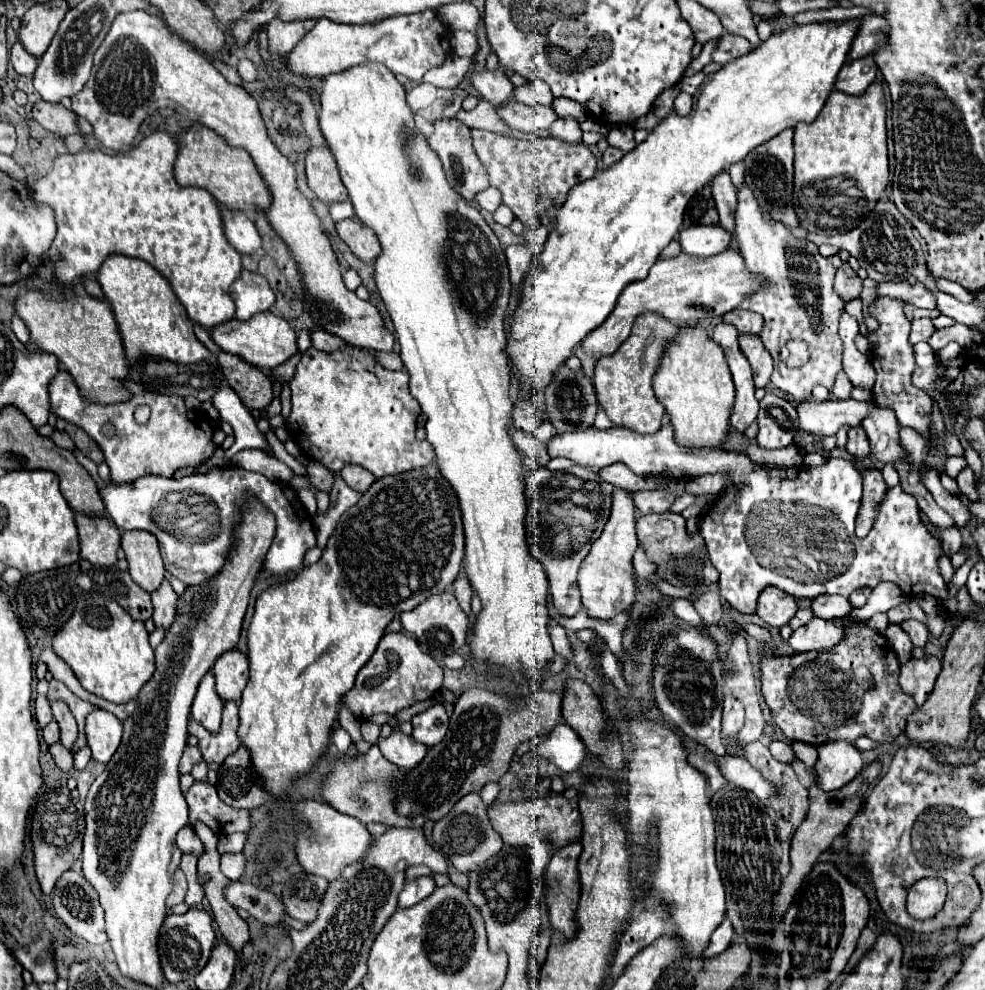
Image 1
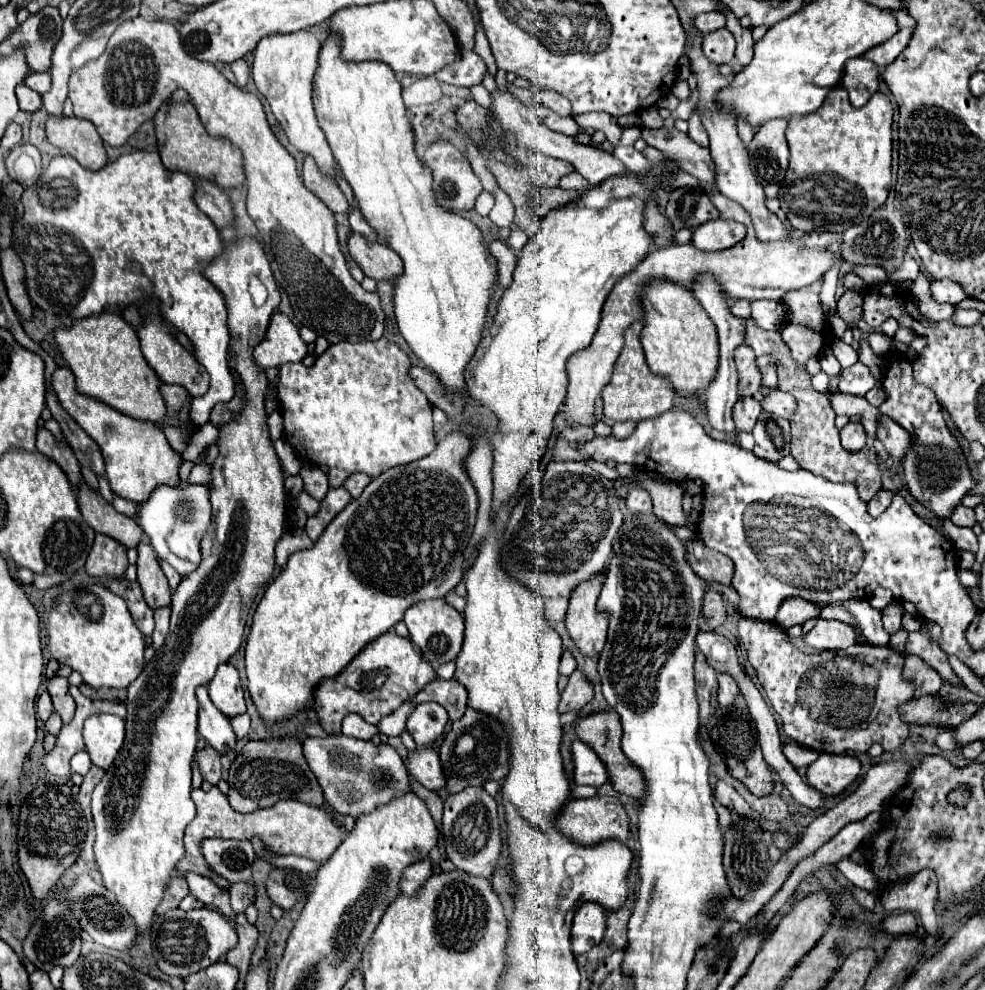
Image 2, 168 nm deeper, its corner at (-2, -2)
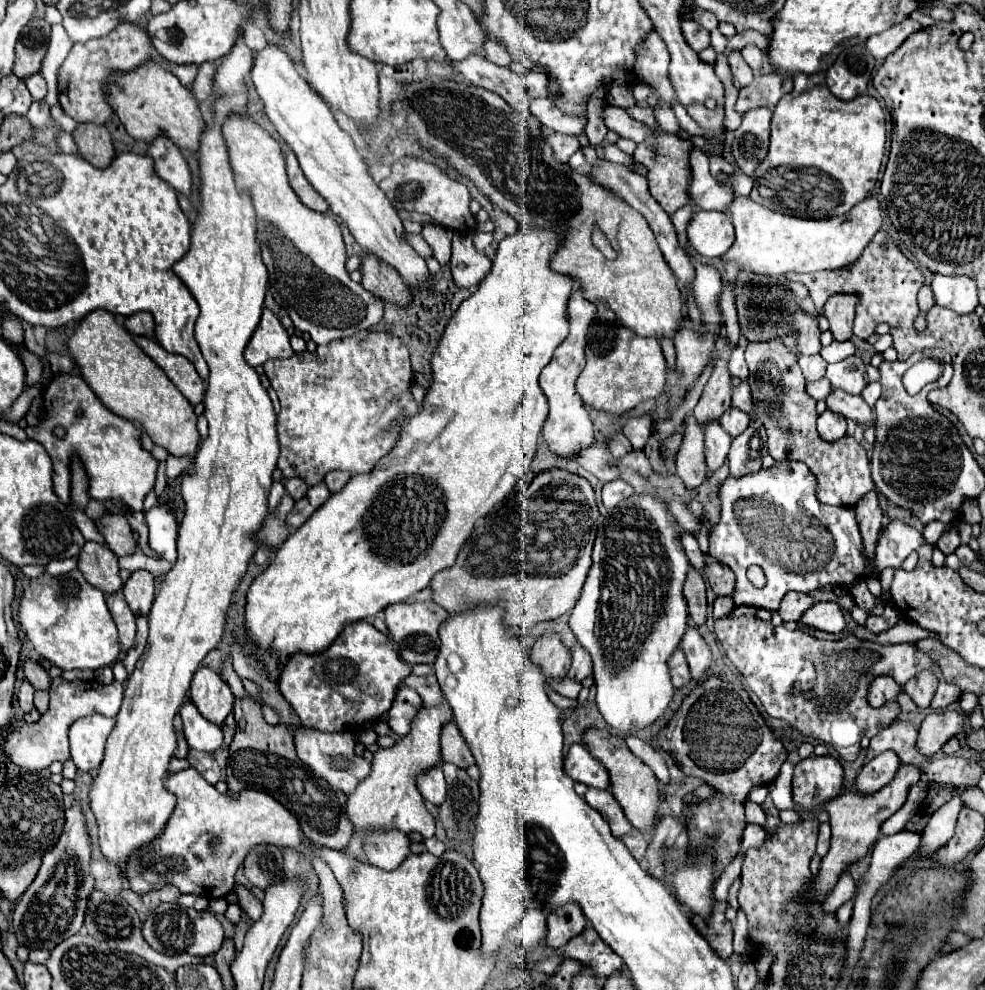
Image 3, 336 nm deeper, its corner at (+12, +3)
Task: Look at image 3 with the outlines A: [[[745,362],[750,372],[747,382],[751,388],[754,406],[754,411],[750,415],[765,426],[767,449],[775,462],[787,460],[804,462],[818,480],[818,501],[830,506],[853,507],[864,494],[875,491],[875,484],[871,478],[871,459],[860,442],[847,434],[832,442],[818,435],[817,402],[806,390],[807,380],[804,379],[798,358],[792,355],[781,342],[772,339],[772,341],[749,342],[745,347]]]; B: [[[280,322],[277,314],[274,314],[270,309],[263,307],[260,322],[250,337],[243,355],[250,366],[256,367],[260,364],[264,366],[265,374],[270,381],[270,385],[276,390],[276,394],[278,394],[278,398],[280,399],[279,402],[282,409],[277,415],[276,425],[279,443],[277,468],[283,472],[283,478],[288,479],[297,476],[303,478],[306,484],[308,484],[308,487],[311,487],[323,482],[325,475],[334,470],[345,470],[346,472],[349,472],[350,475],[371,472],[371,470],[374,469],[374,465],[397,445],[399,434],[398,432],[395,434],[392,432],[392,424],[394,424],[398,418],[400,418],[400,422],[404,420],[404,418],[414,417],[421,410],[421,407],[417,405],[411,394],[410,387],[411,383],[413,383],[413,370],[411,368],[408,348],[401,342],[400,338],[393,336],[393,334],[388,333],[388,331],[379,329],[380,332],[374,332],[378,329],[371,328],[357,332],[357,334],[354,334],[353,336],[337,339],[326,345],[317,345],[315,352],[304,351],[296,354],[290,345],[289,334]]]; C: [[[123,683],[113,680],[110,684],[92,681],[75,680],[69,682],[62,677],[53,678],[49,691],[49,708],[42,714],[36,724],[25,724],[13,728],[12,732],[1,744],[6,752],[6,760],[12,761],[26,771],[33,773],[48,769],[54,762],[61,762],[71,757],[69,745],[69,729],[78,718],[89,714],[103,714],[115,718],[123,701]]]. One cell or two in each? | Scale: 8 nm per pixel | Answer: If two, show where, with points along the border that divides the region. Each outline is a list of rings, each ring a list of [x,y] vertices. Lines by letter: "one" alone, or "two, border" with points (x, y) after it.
A: one
B: two, border (295, 353), (289, 357), (268, 359), (262, 364)
C: one

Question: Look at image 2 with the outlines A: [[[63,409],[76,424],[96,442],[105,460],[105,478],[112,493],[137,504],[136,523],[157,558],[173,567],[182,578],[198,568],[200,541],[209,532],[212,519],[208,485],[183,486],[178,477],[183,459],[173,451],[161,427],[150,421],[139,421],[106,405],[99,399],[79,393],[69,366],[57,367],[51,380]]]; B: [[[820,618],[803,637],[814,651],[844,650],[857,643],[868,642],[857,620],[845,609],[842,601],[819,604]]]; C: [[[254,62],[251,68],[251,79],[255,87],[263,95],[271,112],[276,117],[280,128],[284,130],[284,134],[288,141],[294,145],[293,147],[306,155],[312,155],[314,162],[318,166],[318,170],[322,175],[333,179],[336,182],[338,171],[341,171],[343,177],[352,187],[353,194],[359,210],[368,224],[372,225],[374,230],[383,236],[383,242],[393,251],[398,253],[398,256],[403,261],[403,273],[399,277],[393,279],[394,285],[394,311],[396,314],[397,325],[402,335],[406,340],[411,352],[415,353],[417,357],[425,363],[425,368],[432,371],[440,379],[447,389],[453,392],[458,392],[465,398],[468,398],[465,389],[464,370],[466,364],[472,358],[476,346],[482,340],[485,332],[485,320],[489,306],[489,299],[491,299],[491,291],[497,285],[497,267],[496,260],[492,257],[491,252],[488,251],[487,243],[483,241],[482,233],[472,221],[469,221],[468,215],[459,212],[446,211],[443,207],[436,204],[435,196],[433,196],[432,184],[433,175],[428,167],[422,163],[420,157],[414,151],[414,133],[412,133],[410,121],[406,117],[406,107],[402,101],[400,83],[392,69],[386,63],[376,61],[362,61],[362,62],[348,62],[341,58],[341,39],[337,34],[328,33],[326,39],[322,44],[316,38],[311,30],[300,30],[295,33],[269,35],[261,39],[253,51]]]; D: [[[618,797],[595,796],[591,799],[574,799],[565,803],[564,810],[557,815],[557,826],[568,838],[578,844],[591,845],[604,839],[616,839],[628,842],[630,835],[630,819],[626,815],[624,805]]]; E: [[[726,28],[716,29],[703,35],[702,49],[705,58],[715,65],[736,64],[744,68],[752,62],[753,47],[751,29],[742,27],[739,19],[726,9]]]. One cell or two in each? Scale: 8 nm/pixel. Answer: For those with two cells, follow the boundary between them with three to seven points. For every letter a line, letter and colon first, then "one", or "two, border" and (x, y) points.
A: two, border (181, 485), (159, 485), (146, 499), (137, 504)
B: two, border (820, 618), (836, 618), (848, 623), (853, 628), (859, 641)
C: two, border (321, 44), (311, 82), (311, 100), (318, 123), (339, 169)
D: one
E: two, border (727, 27), (736, 43), (734, 56), (737, 63)

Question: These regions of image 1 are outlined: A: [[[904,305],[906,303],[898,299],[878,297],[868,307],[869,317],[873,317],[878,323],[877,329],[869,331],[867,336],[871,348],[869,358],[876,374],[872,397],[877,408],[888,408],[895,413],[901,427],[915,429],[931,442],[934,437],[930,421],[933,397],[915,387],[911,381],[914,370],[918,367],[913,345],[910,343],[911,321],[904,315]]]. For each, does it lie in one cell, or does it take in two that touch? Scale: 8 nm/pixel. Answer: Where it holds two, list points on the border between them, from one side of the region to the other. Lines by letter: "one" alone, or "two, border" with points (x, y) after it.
A: one

